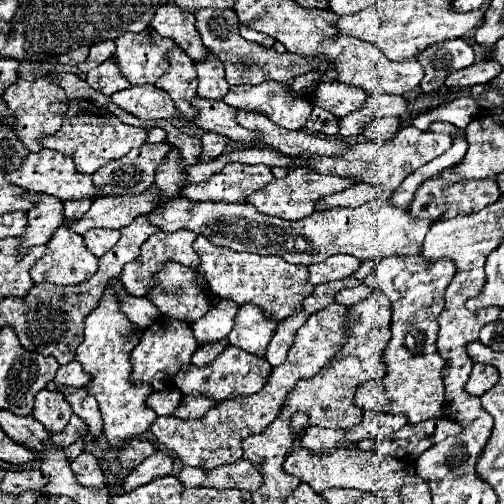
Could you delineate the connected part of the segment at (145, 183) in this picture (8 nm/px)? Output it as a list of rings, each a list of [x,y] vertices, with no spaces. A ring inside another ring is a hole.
[[[145,142],[141,148],[131,150],[123,158],[101,166],[93,174],[93,184],[101,190],[103,196],[141,194],[153,186],[157,166],[167,158],[169,150],[169,142]]]

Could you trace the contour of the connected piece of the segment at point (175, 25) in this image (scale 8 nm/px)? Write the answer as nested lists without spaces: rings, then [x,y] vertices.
[[[173,2],[161,6],[153,20],[151,28],[159,32],[161,36],[171,38],[181,50],[185,50],[195,62],[203,60],[207,54],[207,48],[201,42],[199,30],[195,28],[195,16],[193,12],[183,12],[181,8],[175,8]]]

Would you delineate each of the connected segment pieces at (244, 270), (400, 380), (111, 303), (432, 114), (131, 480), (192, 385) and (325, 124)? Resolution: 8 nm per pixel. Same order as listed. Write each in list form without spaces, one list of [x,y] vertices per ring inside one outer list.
[[[199,236],[193,248],[201,256],[199,272],[201,276],[205,276],[209,290],[217,298],[231,298],[239,306],[247,302],[259,304],[269,316],[283,320],[299,312],[299,308],[303,308],[303,300],[313,294],[315,286],[307,280],[307,266],[289,264],[279,256],[257,256],[247,252],[235,252],[229,248],[219,248],[211,244],[205,236]]]
[[[389,256],[381,258],[363,284],[381,288],[391,300],[391,332],[393,338],[385,350],[387,376],[359,386],[355,404],[361,410],[405,414],[409,424],[419,424],[437,416],[445,400],[445,384],[441,378],[443,358],[437,352],[437,318],[443,310],[443,294],[455,276],[455,262],[447,258],[423,260],[423,256]]]
[[[105,288],[99,308],[91,312],[85,320],[85,340],[77,348],[77,362],[87,374],[91,374],[91,384],[87,384],[85,388],[99,402],[99,410],[105,424],[103,432],[113,446],[121,446],[131,438],[141,436],[157,418],[155,412],[145,406],[145,398],[153,392],[153,388],[149,384],[131,382],[129,354],[141,340],[141,336],[141,330],[131,324],[127,316],[123,316],[117,292],[113,288]]]
[[[461,96],[447,104],[441,104],[437,108],[419,114],[417,118],[413,119],[412,124],[420,130],[427,131],[430,124],[434,122],[449,122],[463,132],[467,128],[467,124],[475,118],[475,114],[477,114],[475,100],[469,96]]]
[[[155,452],[153,456],[145,458],[139,464],[139,468],[135,468],[125,478],[123,488],[125,488],[125,492],[131,492],[131,490],[135,490],[135,488],[139,488],[139,486],[143,486],[143,484],[159,478],[159,476],[171,474],[173,468],[175,468],[175,460],[173,460],[171,454],[167,454],[167,452]]]
[[[229,346],[225,352],[221,352],[213,364],[209,364],[207,368],[197,368],[193,364],[187,364],[183,366],[177,376],[173,378],[175,386],[181,390],[183,396],[197,396],[197,394],[203,394],[207,398],[213,398],[213,400],[225,400],[225,398],[235,398],[235,396],[249,396],[249,394],[255,394],[263,388],[263,382],[267,380],[271,372],[271,364],[267,364],[265,358],[257,358],[257,356],[251,356],[247,352],[243,352],[241,348],[235,348],[235,346]]]
[[[313,108],[305,130],[311,134],[327,134],[327,136],[335,136],[339,132],[339,120],[331,114],[325,112],[323,108]]]

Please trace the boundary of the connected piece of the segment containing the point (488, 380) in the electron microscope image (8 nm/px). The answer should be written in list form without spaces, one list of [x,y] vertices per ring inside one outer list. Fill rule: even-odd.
[[[475,364],[465,390],[473,396],[483,396],[483,392],[491,390],[497,382],[499,382],[499,372],[495,370],[495,366]]]

